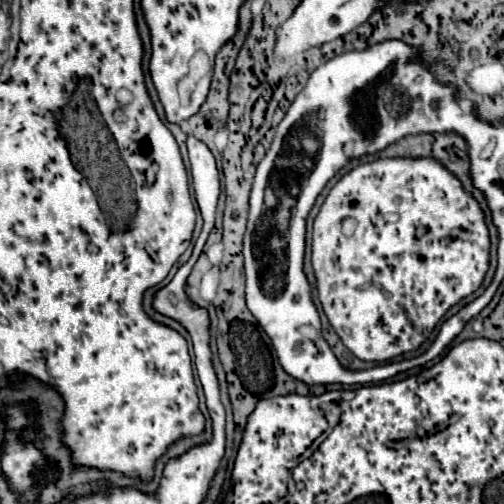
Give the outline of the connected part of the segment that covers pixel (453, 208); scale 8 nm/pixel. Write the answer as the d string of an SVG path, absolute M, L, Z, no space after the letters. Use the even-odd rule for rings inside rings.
M382 158L374 162L366 162L350 170L346 176L338 180L338 184L330 190L328 198L324 200L316 220L314 220L314 242L312 242L312 266L314 274L318 280L318 298L322 302L324 314L328 316L332 328L336 334L342 338L344 346L358 356L360 360L366 362L386 362L392 360L400 354L416 350L436 328L436 324L442 318L430 318L422 316L428 312L436 312L436 306L454 306L458 304L464 296L470 296L484 280L484 274L488 270L488 260L490 260L490 238L488 238L488 228L484 222L484 212L480 210L478 202L464 192L460 182L436 160L432 158ZM346 220L354 220L352 232L346 232Z

